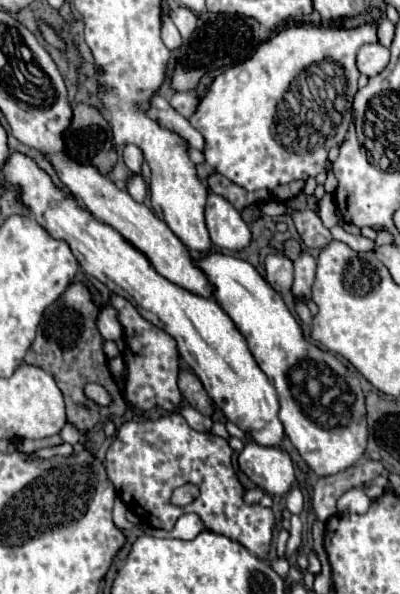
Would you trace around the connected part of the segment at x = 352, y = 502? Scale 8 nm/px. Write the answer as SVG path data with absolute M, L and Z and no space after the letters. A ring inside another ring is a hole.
M352 489L352 491L346 491L338 499L336 509L338 509L338 513L356 513L356 515L362 515L362 513L368 511L370 505L372 505L372 499L362 489Z

